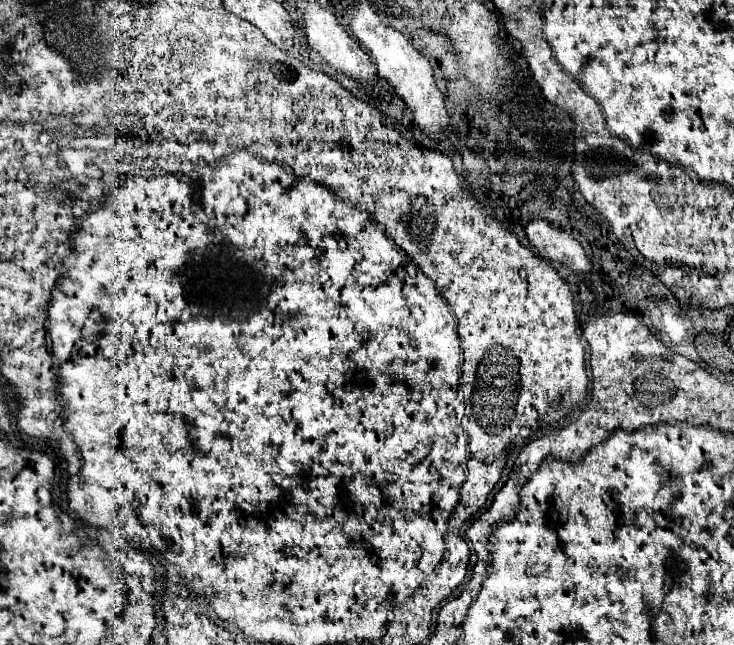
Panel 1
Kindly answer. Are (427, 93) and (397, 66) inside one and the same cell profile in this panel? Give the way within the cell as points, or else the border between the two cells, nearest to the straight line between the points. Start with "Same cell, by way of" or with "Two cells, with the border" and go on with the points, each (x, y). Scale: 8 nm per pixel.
Same cell, by way of (402, 64)

